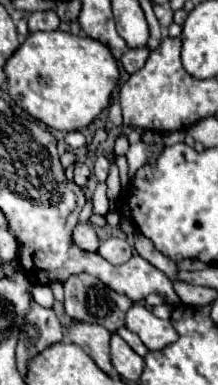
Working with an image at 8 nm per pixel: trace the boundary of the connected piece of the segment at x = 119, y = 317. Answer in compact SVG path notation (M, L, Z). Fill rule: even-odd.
M76 274L64 282L64 308L66 308L66 314L74 320L100 324L106 330L114 332L116 328L124 326L124 316L130 306L132 306L130 298L110 290L102 280L98 280L92 274Z

